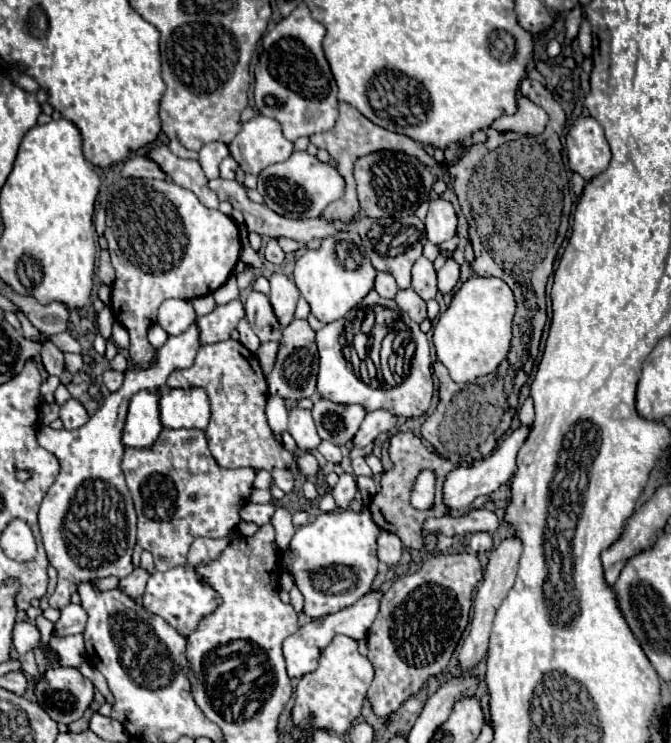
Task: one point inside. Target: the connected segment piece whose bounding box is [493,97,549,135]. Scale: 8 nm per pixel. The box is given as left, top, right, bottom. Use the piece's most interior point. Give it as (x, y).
(530, 119)

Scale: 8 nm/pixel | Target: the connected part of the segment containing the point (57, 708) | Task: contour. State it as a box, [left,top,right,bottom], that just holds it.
[35,667,93,725]

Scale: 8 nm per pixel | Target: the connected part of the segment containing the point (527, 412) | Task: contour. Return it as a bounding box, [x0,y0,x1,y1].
[519,397,535,425]

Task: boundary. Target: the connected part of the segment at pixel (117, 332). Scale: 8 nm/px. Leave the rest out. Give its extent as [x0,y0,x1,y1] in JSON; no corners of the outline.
[113,321,129,349]

